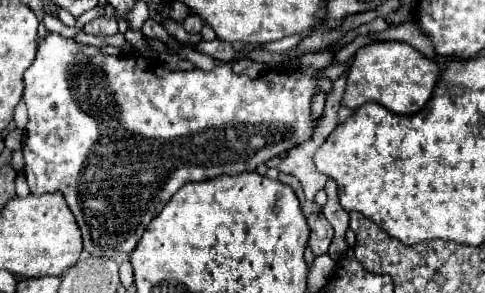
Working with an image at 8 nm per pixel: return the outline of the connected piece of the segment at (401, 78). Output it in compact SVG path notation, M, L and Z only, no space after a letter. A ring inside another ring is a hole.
M396 40L374 42L356 52L352 66L348 70L344 98L340 104L344 108L356 110L366 102L376 102L394 114L408 116L418 112L428 102L428 96L432 94L438 76L440 68L414 46Z

